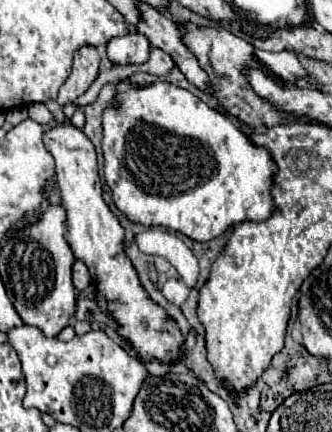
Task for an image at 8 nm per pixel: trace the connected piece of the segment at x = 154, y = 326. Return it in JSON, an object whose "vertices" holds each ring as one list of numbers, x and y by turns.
{"vertices":[[64,121,54,123,50,131,44,133,44,145,56,161,56,183,62,195,62,205,66,209,66,241,70,243,76,259,88,265,88,271,94,277,100,307,114,315,120,325,118,333,130,339,142,359,156,359,162,363,178,361,184,337,178,325,166,315,166,311,148,297,130,259,124,255,124,229,102,199,102,185,96,169,96,151,92,141,84,135,82,129,74,127,70,121]]}

